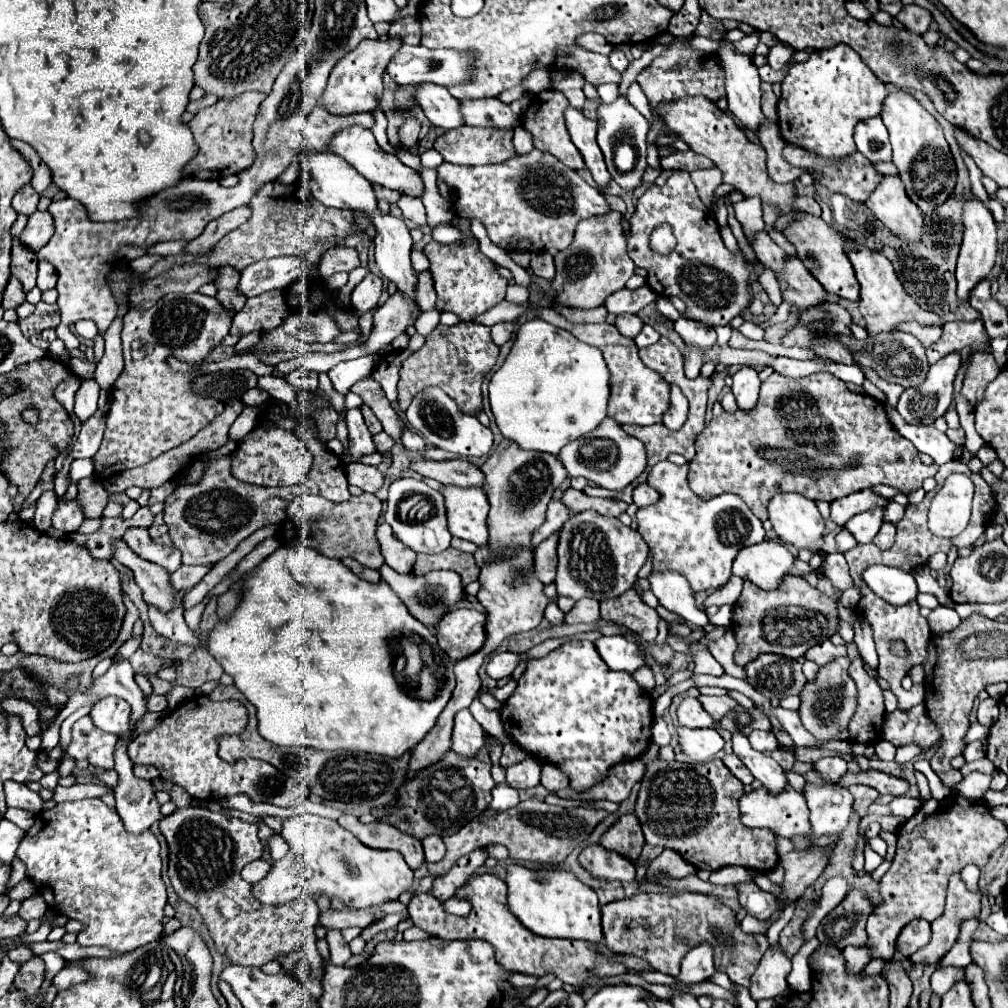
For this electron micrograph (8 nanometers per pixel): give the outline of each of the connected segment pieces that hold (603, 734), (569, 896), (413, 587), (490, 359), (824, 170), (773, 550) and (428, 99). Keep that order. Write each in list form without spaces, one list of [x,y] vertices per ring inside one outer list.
[[[574,639],[550,651],[546,657],[530,661],[514,695],[504,703],[500,717],[504,721],[504,729],[524,751],[542,761],[556,763],[570,777],[570,787],[584,791],[602,781],[612,765],[636,759],[644,753],[644,747],[650,743],[652,701],[646,691],[638,687],[632,675],[608,669],[594,643]]]
[[[514,863],[506,867],[506,885],[510,911],[532,933],[542,937],[562,937],[602,943],[598,895],[592,887],[584,885],[572,871],[556,867],[528,869]]]
[[[382,565],[380,567],[380,575],[382,575],[382,581],[390,585],[390,589],[402,599],[402,603],[408,607],[408,611],[418,619],[422,621],[430,631],[436,631],[440,619],[452,611],[454,607],[458,607],[464,599],[468,599],[466,591],[464,591],[464,585],[462,585],[462,579],[458,573],[454,571],[434,571],[434,583],[428,583],[426,577],[418,577],[414,573],[410,575],[402,575],[398,571],[394,571],[392,567],[388,565]]]
[[[460,321],[456,325],[438,325],[428,337],[420,351],[412,353],[400,371],[398,381],[398,405],[404,413],[416,393],[426,387],[440,387],[448,397],[456,401],[462,413],[476,417],[482,411],[482,391],[480,385],[486,373],[492,369],[498,357],[498,347],[490,339],[490,327],[474,321]]]
[[[860,153],[848,157],[844,165],[828,165],[828,161],[820,161],[820,167],[812,171],[820,175],[820,185],[860,203],[868,199],[868,195],[872,193],[872,189],[876,189],[880,181],[880,173],[876,173],[872,163]]]
[[[766,539],[740,549],[732,565],[732,575],[750,579],[760,589],[774,591],[784,583],[784,577],[792,569],[794,561],[796,557],[786,549],[786,545]]]
[[[420,83],[416,85],[416,101],[434,127],[454,129],[464,125],[464,121],[460,121],[458,101],[448,93],[448,89],[434,83]]]

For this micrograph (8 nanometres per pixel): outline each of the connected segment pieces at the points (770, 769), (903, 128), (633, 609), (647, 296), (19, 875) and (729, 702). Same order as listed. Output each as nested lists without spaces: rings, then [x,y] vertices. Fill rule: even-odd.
[[[734,733],[732,745],[734,745],[734,753],[752,771],[754,779],[758,779],[768,789],[770,795],[780,795],[788,787],[788,779],[786,779],[784,769],[774,759],[770,759],[768,755],[756,753],[744,735]]]
[[[890,91],[882,103],[880,113],[892,143],[892,161],[898,167],[898,175],[906,185],[908,197],[924,211],[930,213],[938,203],[948,199],[956,185],[956,167],[944,139],[940,123],[906,91]]]
[[[628,589],[624,597],[612,601],[600,601],[600,615],[604,621],[612,621],[638,633],[644,641],[654,641],[658,635],[658,613],[648,607],[634,589]]]
[[[644,285],[636,291],[630,291],[630,289],[620,289],[616,293],[612,293],[608,299],[606,299],[606,309],[614,315],[620,315],[620,313],[638,313],[642,307],[646,307],[648,303],[656,301],[656,293],[652,287]]]
[[[14,859],[14,863],[12,863],[12,875],[10,875],[8,883],[6,883],[6,891],[8,891],[12,885],[16,885],[18,881],[22,881],[22,879],[24,879],[24,865],[20,865],[20,861]]]
[[[700,695],[700,703],[704,705],[704,709],[718,721],[724,713],[728,713],[728,711],[732,711],[736,705],[738,705],[738,701],[734,701],[732,697],[710,697],[710,695]]]

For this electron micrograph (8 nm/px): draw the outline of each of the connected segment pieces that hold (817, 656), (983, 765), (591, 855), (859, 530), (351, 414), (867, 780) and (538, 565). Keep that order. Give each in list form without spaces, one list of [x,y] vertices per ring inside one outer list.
[[[828,639],[814,645],[812,649],[808,649],[804,653],[806,659],[814,659],[818,665],[824,665],[824,663],[828,663],[836,657],[844,657],[844,655],[846,655],[846,645],[832,645]]]
[[[983,757],[972,761],[972,763],[966,763],[966,765],[960,769],[960,773],[962,773],[962,775],[968,775],[968,773],[972,773],[973,771],[993,772],[994,770],[995,767],[993,763],[987,757]]]
[[[590,845],[580,851],[578,861],[594,875],[610,881],[636,881],[634,865],[620,857],[620,853],[610,853],[602,845]]]
[[[874,505],[872,509],[854,515],[844,527],[856,537],[858,543],[870,543],[876,537],[876,533],[880,531],[882,517],[884,517],[884,507]]]
[[[360,409],[346,411],[346,425],[348,425],[348,439],[350,439],[350,461],[358,461],[360,455],[374,453],[372,435],[364,425],[364,417]]]
[[[862,771],[862,773],[846,773],[846,777],[842,777],[836,785],[842,787],[850,787],[850,785],[868,785],[872,789],[876,789],[880,795],[890,793],[890,795],[904,795],[908,791],[908,783],[904,779],[880,773],[880,771]]]
[[[558,531],[548,537],[546,541],[542,541],[536,551],[534,551],[534,575],[544,583],[544,585],[550,585],[554,583],[556,579],[556,537],[558,537]]]

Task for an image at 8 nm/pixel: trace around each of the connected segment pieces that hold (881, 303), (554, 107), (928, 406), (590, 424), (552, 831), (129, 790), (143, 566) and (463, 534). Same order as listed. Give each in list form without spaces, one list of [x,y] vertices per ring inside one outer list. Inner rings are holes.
[[[850,245],[846,247],[846,251],[860,283],[860,313],[866,319],[866,329],[870,337],[876,337],[878,333],[892,333],[900,323],[906,321],[918,321],[920,325],[936,325],[936,327],[942,327],[946,323],[938,313],[922,309],[914,301],[914,297],[908,297],[892,263],[884,255],[880,255],[878,251],[870,251],[864,245]]]
[[[546,89],[546,91],[538,93],[538,95],[532,99],[530,107],[524,111],[524,115],[522,115],[522,127],[532,135],[532,143],[534,143],[536,149],[548,151],[548,153],[552,153],[554,157],[558,157],[566,167],[580,171],[580,169],[584,169],[586,165],[584,165],[584,159],[580,157],[580,151],[578,151],[576,145],[570,141],[570,135],[568,135],[568,131],[566,131],[564,117],[562,117],[562,111],[566,109],[566,105],[568,105],[568,99],[566,99],[560,91]]]
[[[960,353],[942,357],[928,369],[924,383],[914,393],[906,387],[898,399],[898,413],[908,425],[932,425],[952,403],[952,383],[960,367]]]
[[[532,319],[522,323],[516,331],[516,339],[506,361],[490,379],[488,393],[492,413],[506,439],[516,441],[522,449],[558,455],[558,451],[568,441],[590,433],[606,417],[608,369],[600,349],[582,343],[580,339],[572,337],[572,333],[558,329],[542,319]]]
[[[538,799],[520,801],[516,807],[502,813],[486,809],[480,817],[476,817],[476,821],[470,821],[458,833],[444,837],[444,843],[446,843],[444,859],[436,863],[426,863],[426,869],[430,875],[444,875],[462,855],[468,855],[474,849],[486,847],[490,843],[506,845],[510,851],[510,857],[516,861],[538,861],[544,865],[558,865],[572,853],[572,849],[578,843],[582,843],[592,833],[596,823],[604,819],[606,815],[608,815],[606,811],[584,809],[584,807],[574,807],[568,811],[564,807],[548,805]]]
[[[120,737],[116,745],[116,771],[120,777],[118,787],[114,789],[116,811],[124,821],[128,833],[144,833],[152,823],[160,821],[160,805],[154,797],[154,789],[150,781],[136,779],[132,775],[132,761],[126,755],[128,737]]]
[[[116,539],[112,543],[112,553],[114,553],[114,559],[118,559],[124,567],[132,569],[134,579],[138,587],[144,591],[144,599],[150,605],[156,605],[158,609],[164,609],[164,611],[172,607],[172,599],[176,591],[170,589],[168,573],[164,569],[132,553],[132,549],[128,549],[128,545],[122,539]]]
[[[444,487],[442,495],[448,509],[448,529],[454,537],[466,539],[480,545],[486,545],[490,539],[488,533],[488,499],[482,489],[460,489]]]

